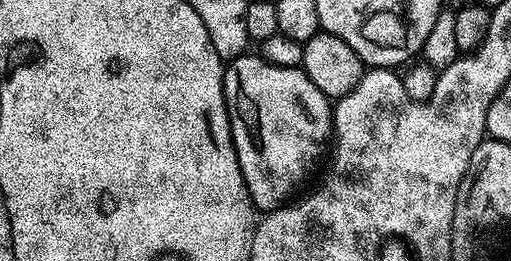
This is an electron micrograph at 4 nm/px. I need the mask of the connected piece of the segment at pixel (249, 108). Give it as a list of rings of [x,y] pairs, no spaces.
[[[246,54],[237,56],[228,61],[225,68],[225,105],[227,106],[227,114],[229,115],[229,125],[233,131],[233,145],[237,151],[239,158],[239,166],[243,170],[243,182],[249,191],[249,197],[253,200],[254,209],[260,210],[262,213],[272,212],[274,208],[282,207],[290,199],[289,196],[301,184],[301,179],[309,172],[309,167],[316,162],[321,156],[321,147],[325,143],[330,143],[331,133],[333,131],[333,104],[330,97],[323,94],[323,90],[319,90],[319,86],[315,86],[315,82],[311,82],[311,78],[307,78],[304,68],[284,68],[283,66],[271,66],[262,60],[260,55]]]

